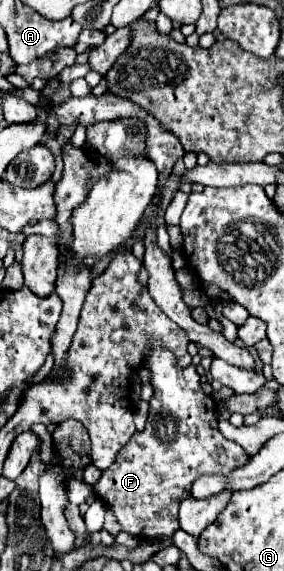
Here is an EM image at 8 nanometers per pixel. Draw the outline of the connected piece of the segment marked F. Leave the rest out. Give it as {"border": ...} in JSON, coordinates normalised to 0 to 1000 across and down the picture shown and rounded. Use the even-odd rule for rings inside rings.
{"border":[[[528,597],[528,615],[507,632],[507,643],[528,650],[528,674],[542,678],[542,692],[528,699],[528,723],[514,737],[514,751],[472,758],[458,772],[423,786],[394,818],[359,825],[345,846],[324,849],[331,863],[366,874],[366,881],[401,895],[415,916],[444,933],[465,933],[486,944],[535,944],[556,937],[613,937],[627,926],[627,884],[641,874],[669,870],[669,849],[704,832],[739,828],[810,828],[817,821],[866,814],[873,797],[866,790],[782,765],[768,755],[768,730],[761,730],[761,706],[732,695],[704,678],[704,657],[690,643],[669,639],[655,646],[627,643],[627,629],[585,615],[556,597]]]}

